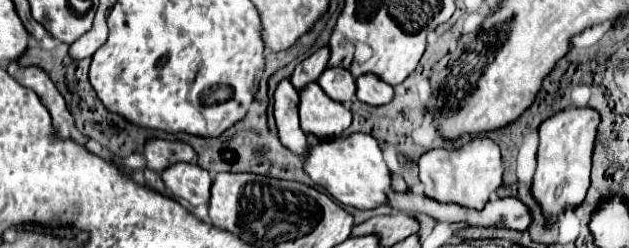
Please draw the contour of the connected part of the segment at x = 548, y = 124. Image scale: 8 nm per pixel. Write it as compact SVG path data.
M566 108L556 116L540 124L538 136L538 168L532 182L532 194L542 208L548 224L554 224L560 214L568 208L578 208L590 186L590 166L592 166L592 148L596 138L596 128L600 116L592 108Z

